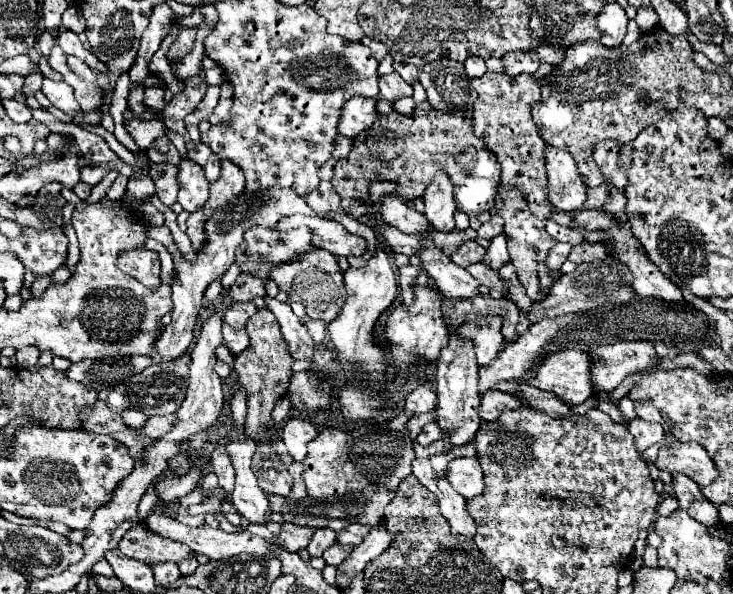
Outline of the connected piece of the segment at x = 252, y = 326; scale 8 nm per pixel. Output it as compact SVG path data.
M259 309L259 313L251 317L251 321L247 323L247 333L251 337L251 345L235 357L235 371L241 387L247 393L245 433L253 439L261 439L261 433L271 423L273 405L289 387L293 357L287 353L287 343L283 341L279 323L269 309Z

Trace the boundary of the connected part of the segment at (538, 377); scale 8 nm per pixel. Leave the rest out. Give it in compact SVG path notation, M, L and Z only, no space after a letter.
M559 349L559 351L547 353L539 365L539 371L533 377L529 377L525 383L529 383L535 389L553 393L567 405L581 405L593 393L589 369L591 369L591 357L587 353L583 353L579 349Z

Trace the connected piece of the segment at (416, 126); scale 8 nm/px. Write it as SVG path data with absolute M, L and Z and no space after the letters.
M429 101L415 105L413 113L401 115L393 111L388 114L387 128L393 131L391 149L385 129L365 129L353 141L359 141L359 147L353 147L347 157L335 163L333 187L339 197L357 199L369 203L369 185L375 181L393 181L397 183L397 195L403 201L415 201L423 195L423 189L431 183L437 171L445 171L453 185L463 185L463 199L459 199L459 211L467 215L479 215L491 211L495 205L495 193L501 177L499 161L475 133L471 131L471 119L463 117L461 111L439 113L431 109Z

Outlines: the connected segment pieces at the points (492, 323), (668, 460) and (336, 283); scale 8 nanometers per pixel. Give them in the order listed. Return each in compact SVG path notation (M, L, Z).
M487 317L481 321L463 323L459 327L459 335L473 341L479 365L487 365L487 361L491 363L499 349L503 347L505 339L501 335L501 325L503 325L501 317Z
M673 439L667 447L659 447L655 465L669 473L683 473L701 487L709 485L717 477L715 463L699 443L679 443Z
M317 249L313 253L307 253L301 261L279 265L271 271L271 279L277 283L281 291L287 293L289 301L297 301L305 307L305 313L309 319L321 319L323 323L333 321L345 303L345 285L343 285L343 273L339 269L337 257L329 251Z

